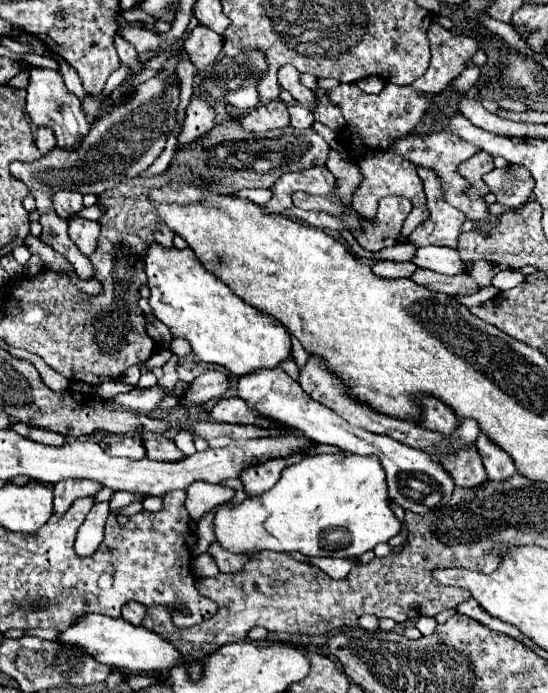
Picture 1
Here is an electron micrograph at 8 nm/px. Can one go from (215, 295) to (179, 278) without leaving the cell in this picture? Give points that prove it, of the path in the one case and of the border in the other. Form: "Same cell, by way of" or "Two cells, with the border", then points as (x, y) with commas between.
Same cell, by way of (215, 298)

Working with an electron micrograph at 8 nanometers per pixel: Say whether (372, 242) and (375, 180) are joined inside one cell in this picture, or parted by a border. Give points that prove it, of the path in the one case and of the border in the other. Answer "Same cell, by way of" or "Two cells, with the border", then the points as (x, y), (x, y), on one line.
Two cells, with the border (355, 214), (365, 215), (366, 218), (374, 219), (375, 209), (378, 207), (379, 199), (384, 198), (384, 196), (391, 195), (402, 196)

